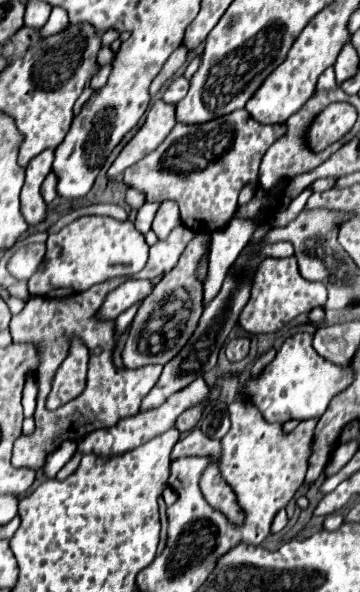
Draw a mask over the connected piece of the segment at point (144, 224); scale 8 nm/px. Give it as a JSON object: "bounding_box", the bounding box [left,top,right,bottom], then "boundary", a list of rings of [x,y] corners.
{"bounding_box":[134,202,160,235],"boundary":[[[156,202],[146,203],[138,210],[134,225],[143,235],[151,229],[152,221],[159,205],[160,204]]]}

